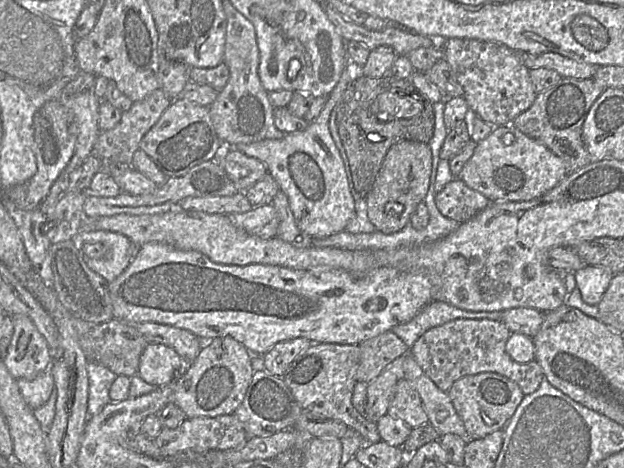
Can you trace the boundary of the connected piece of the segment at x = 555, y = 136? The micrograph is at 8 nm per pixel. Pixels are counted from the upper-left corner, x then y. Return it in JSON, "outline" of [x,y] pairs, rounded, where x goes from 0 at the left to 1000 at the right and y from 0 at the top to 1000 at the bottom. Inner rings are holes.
{"outline":[[[901,165],[891,182],[861,199],[851,229],[824,254],[822,269],[843,291],[870,306],[904,346],[910,370],[921,368],[947,348],[933,295],[933,267],[947,226],[970,188],[965,175],[950,165]]]}

